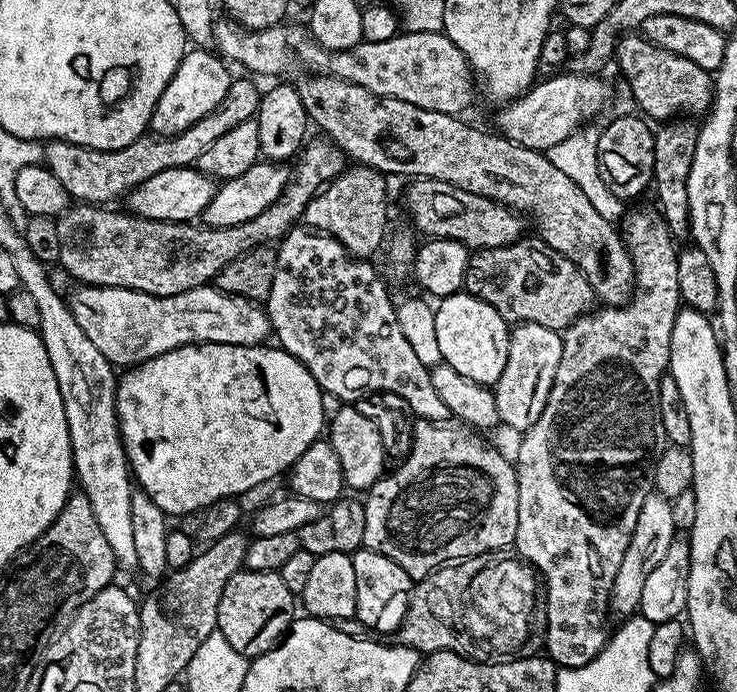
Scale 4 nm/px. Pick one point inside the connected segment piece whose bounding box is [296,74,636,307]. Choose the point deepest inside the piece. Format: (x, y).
(397, 138)

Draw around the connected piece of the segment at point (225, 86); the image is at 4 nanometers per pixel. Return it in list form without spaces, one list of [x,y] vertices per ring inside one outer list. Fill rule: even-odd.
[[[196,46],[185,52],[174,78],[162,90],[162,98],[158,98],[158,106],[154,106],[154,114],[150,125],[153,133],[162,136],[176,136],[189,128],[194,122],[206,118],[222,98],[226,98],[226,90],[230,90],[234,79],[228,73],[229,65],[215,51],[204,46]]]

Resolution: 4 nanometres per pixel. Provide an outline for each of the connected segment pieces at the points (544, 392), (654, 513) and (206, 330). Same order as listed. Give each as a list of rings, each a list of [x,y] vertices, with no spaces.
[[[537,323],[515,325],[509,333],[506,367],[493,387],[495,405],[501,423],[518,432],[527,431],[538,418],[550,398],[558,362],[562,362],[563,335],[557,329]]]
[[[653,490],[646,498],[646,502],[642,502],[642,511],[638,514],[638,523],[634,526],[630,546],[626,546],[626,555],[622,558],[618,578],[614,578],[610,608],[615,615],[617,612],[620,618],[627,618],[639,609],[642,590],[646,586],[646,577],[655,570],[658,562],[662,562],[666,550],[670,550],[670,542],[674,542],[677,534],[672,501]]]
[[[211,283],[173,296],[155,296],[129,288],[73,287],[66,301],[83,333],[117,369],[135,368],[158,354],[187,344],[264,344],[273,335],[272,323],[259,303],[224,293]]]

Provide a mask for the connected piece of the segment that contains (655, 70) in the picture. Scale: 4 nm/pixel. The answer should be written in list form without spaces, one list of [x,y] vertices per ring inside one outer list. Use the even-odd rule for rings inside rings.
[[[625,34],[616,45],[615,63],[620,63],[620,72],[649,121],[667,122],[687,114],[696,118],[707,113],[712,107],[713,77],[702,66],[694,66],[690,58],[682,58],[670,50],[662,50],[657,44],[651,44],[640,34]]]

